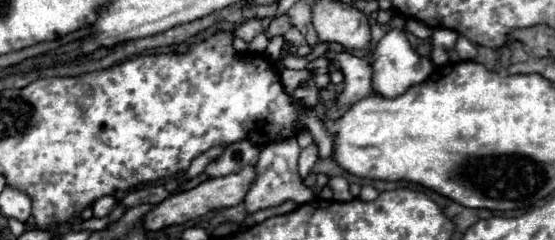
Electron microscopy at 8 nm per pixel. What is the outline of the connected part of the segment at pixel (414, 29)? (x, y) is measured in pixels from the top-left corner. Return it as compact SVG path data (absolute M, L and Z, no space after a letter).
M414 18L406 20L406 30L420 39L430 38L433 33L433 29L418 20L414 20Z

